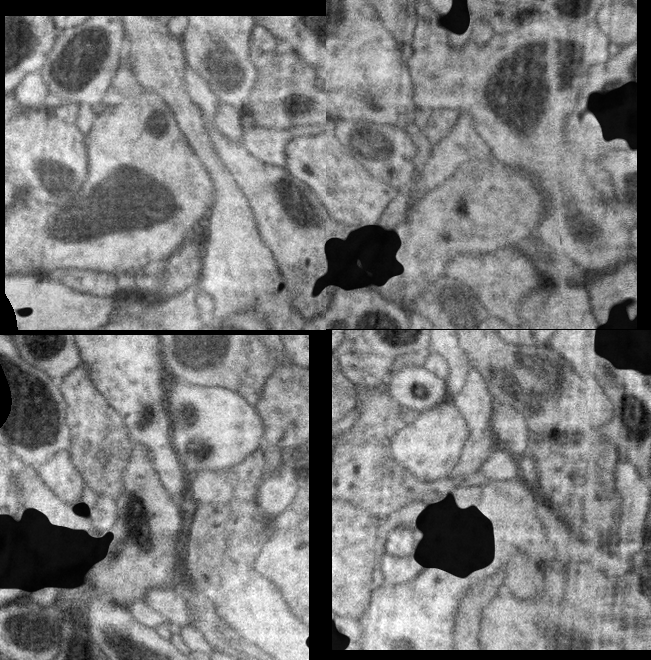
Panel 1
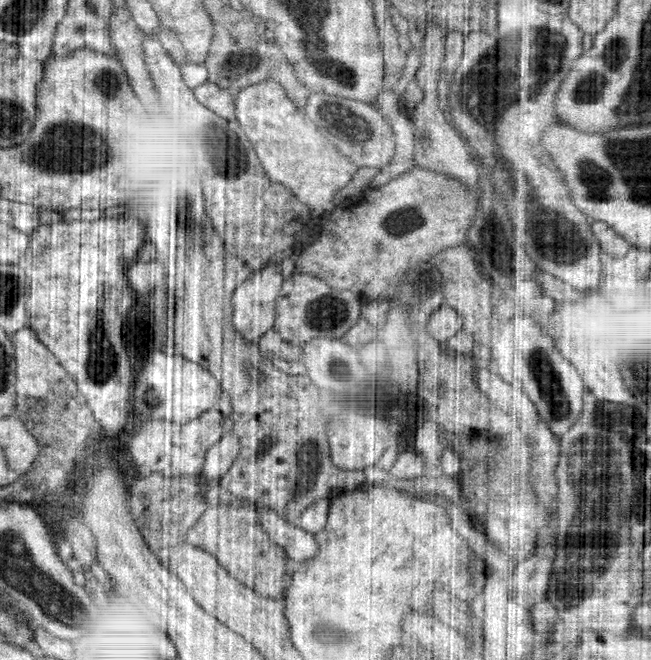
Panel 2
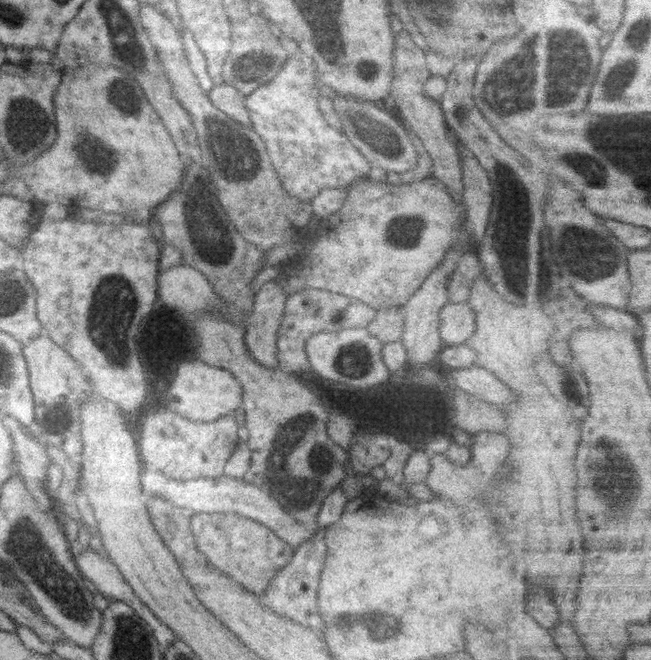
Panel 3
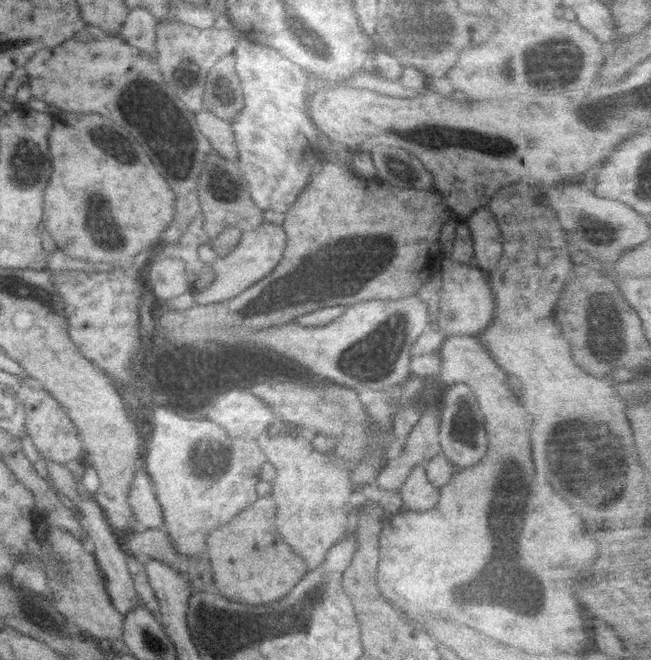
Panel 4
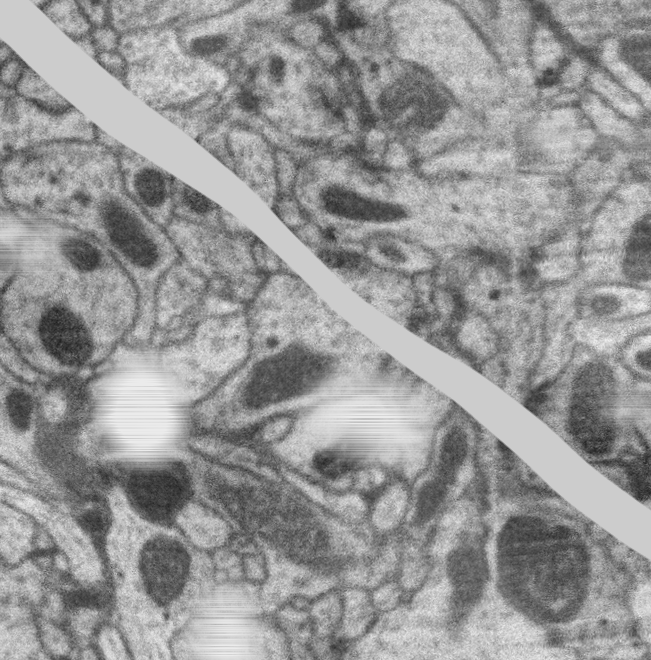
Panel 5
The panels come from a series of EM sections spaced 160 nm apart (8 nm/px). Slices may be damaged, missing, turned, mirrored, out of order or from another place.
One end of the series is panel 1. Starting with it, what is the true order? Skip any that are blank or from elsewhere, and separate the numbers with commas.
1, 2, 3, 4, 5

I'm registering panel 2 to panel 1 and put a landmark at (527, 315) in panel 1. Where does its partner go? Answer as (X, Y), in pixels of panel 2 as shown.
(480, 307)

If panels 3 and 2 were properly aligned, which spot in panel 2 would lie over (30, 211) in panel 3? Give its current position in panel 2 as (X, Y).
(14, 211)

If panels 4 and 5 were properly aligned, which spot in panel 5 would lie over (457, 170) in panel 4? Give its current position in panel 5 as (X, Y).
(442, 247)

